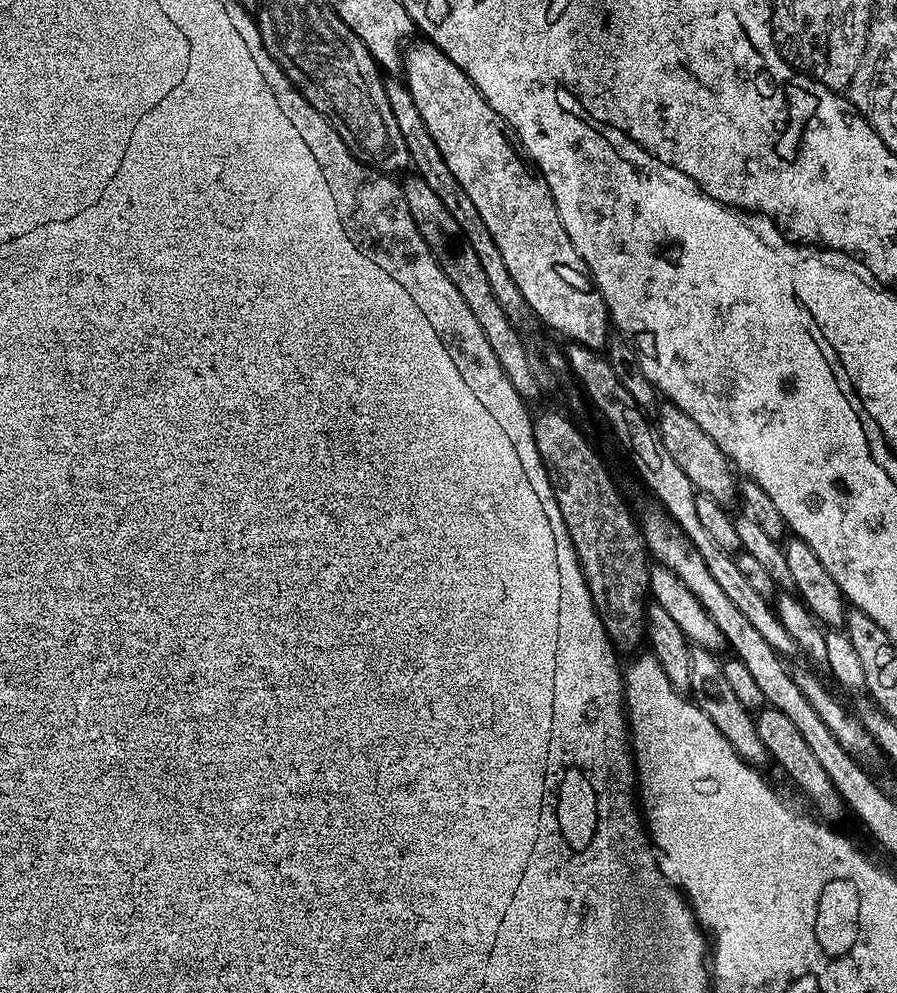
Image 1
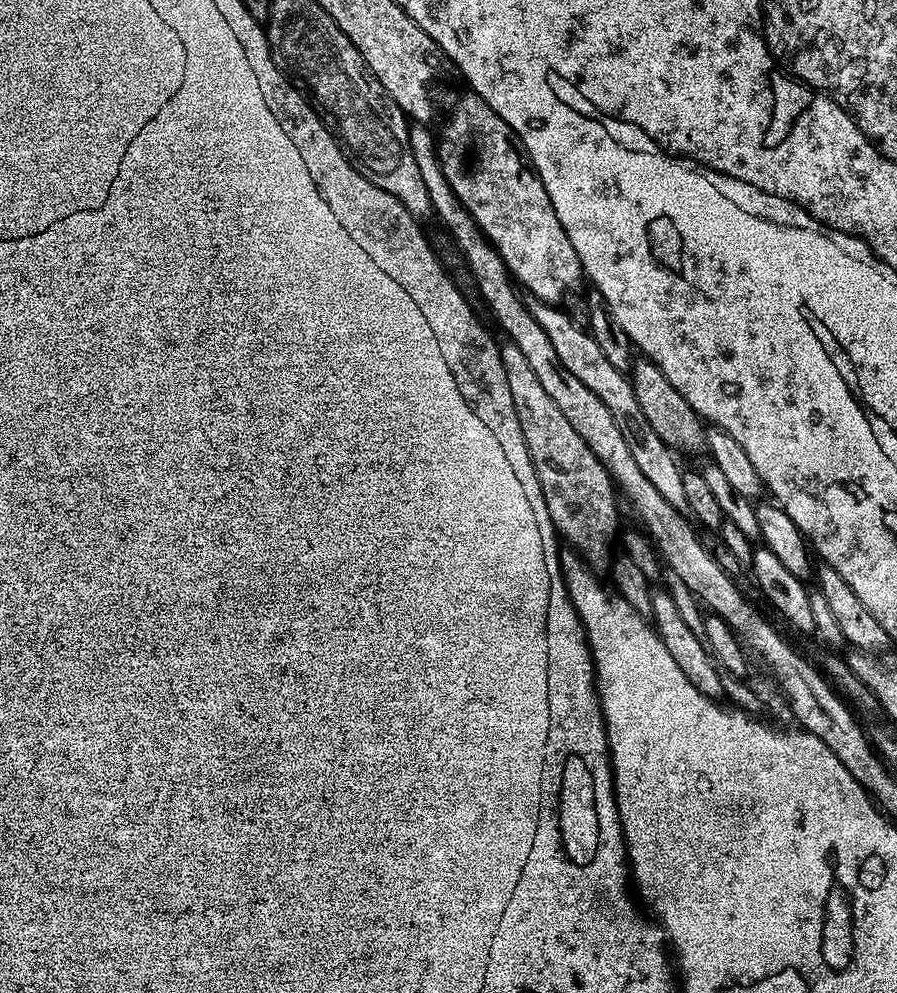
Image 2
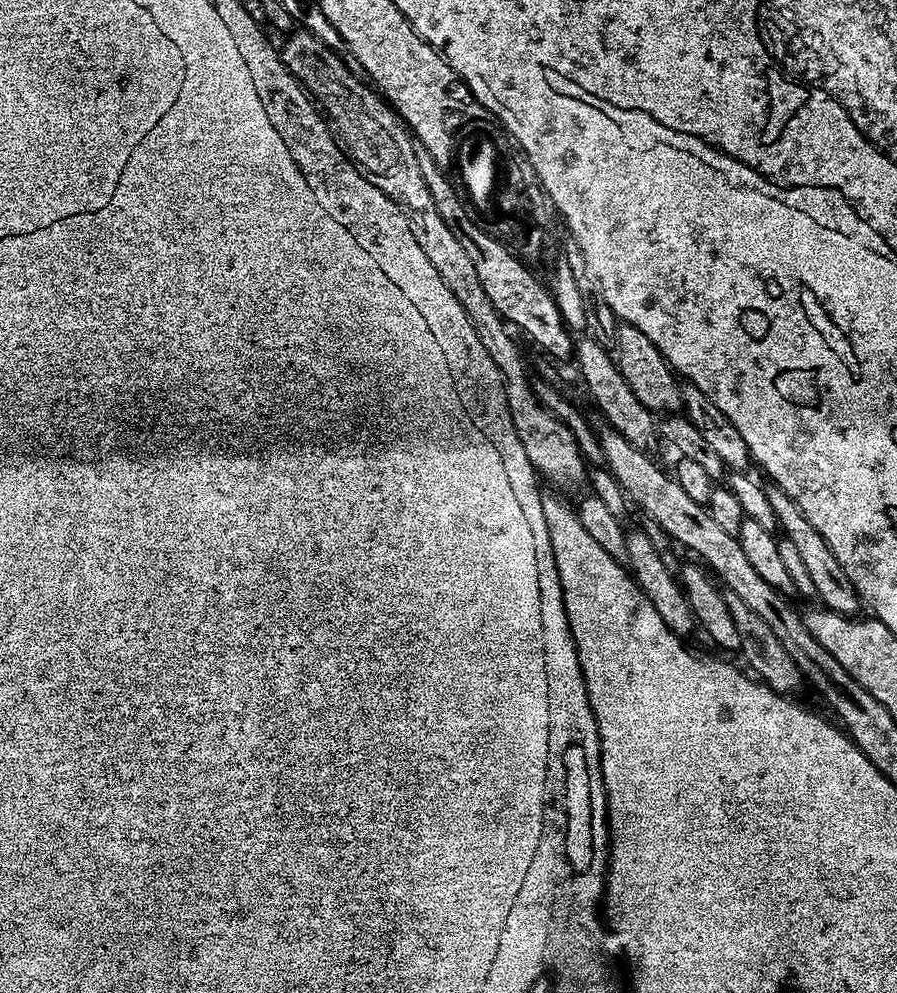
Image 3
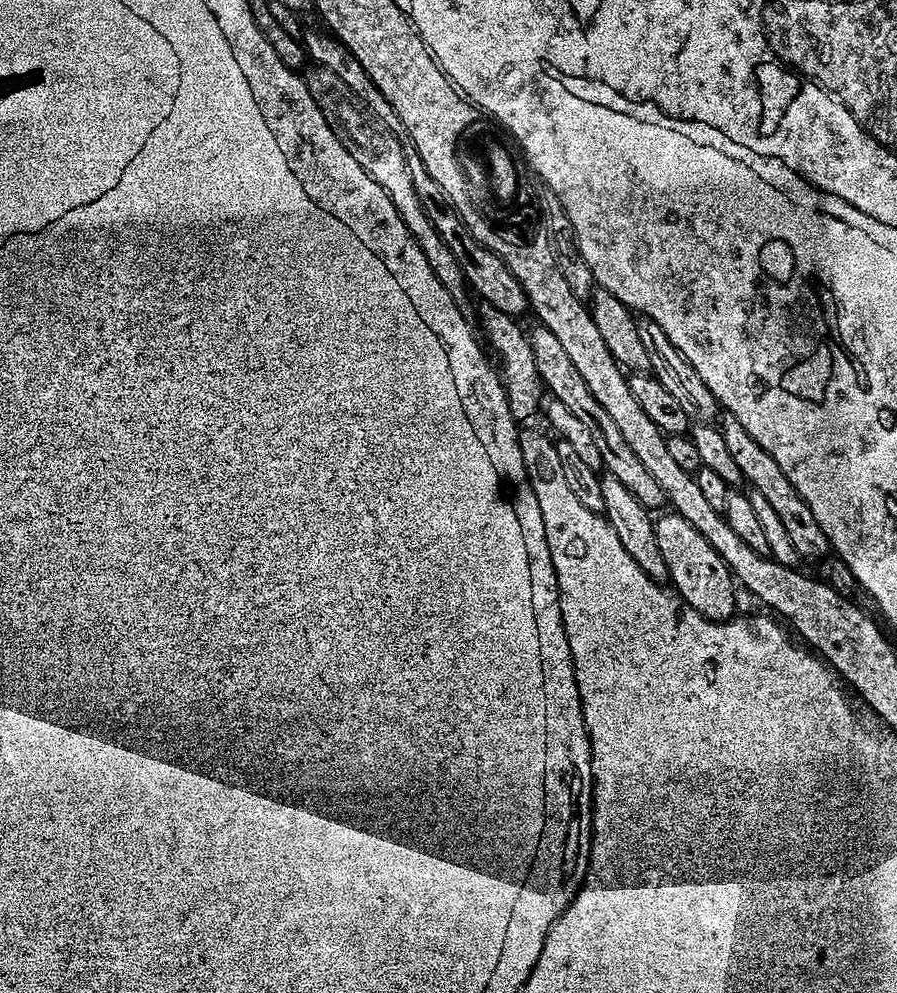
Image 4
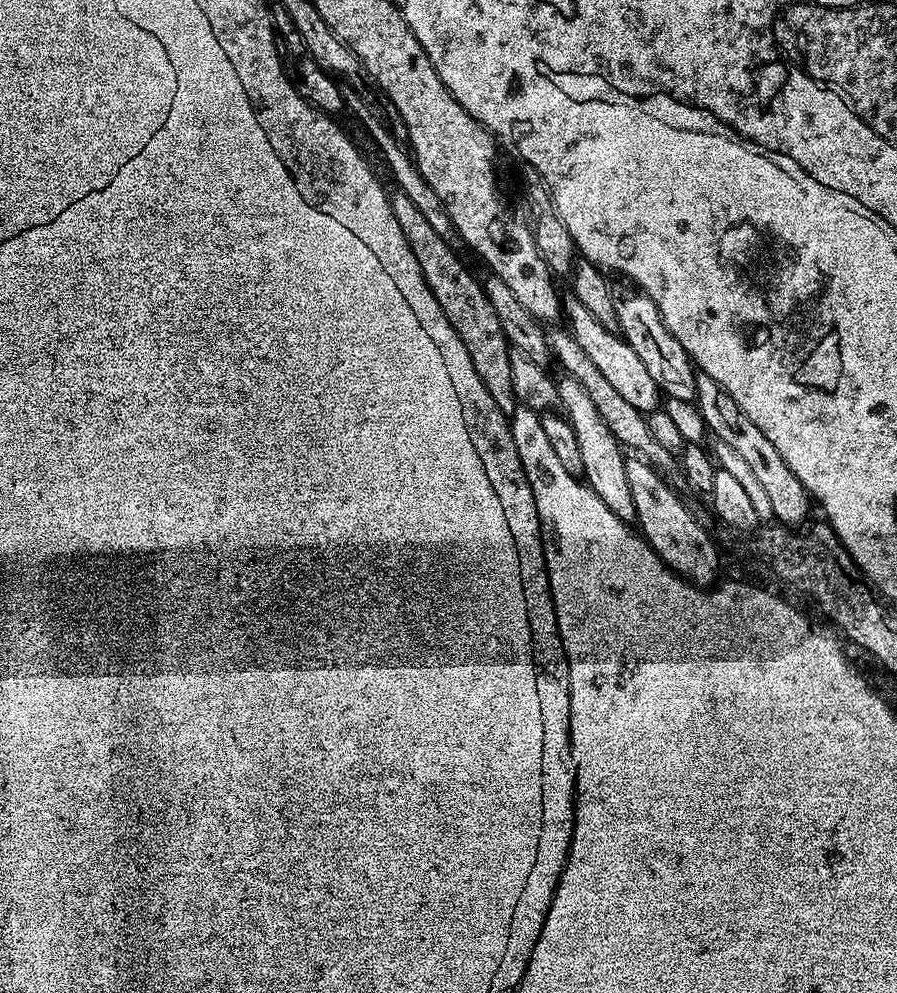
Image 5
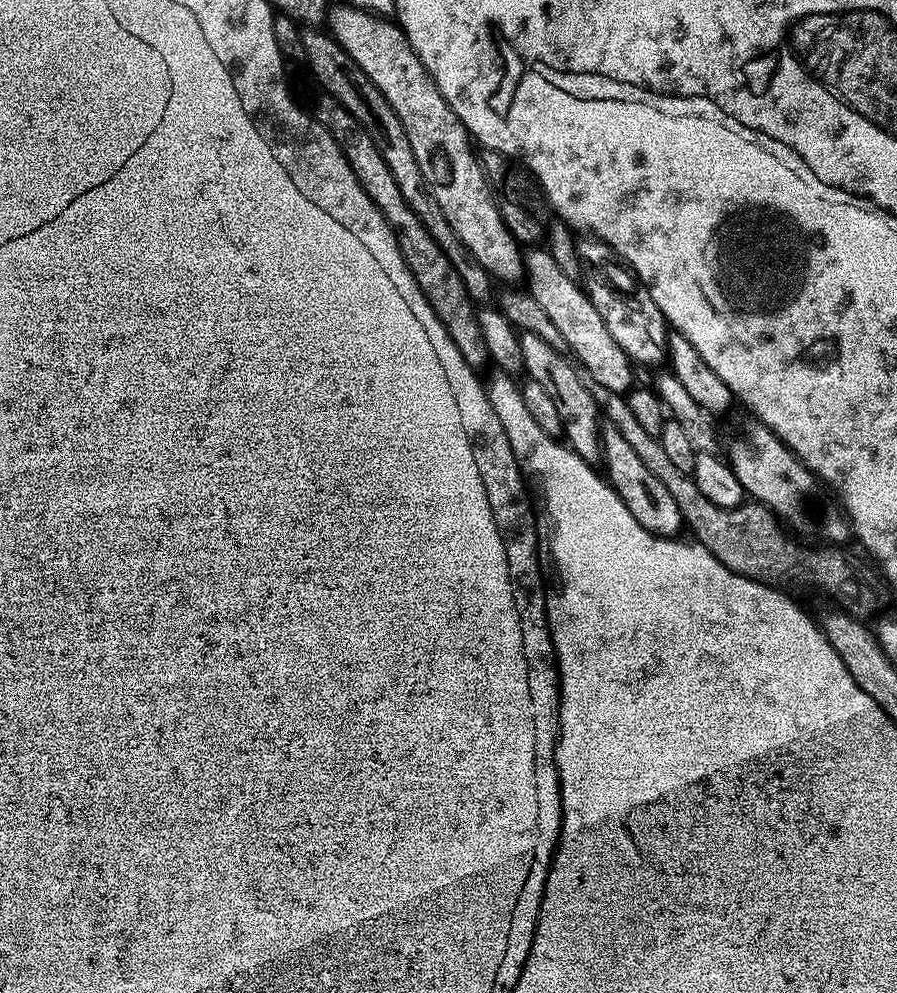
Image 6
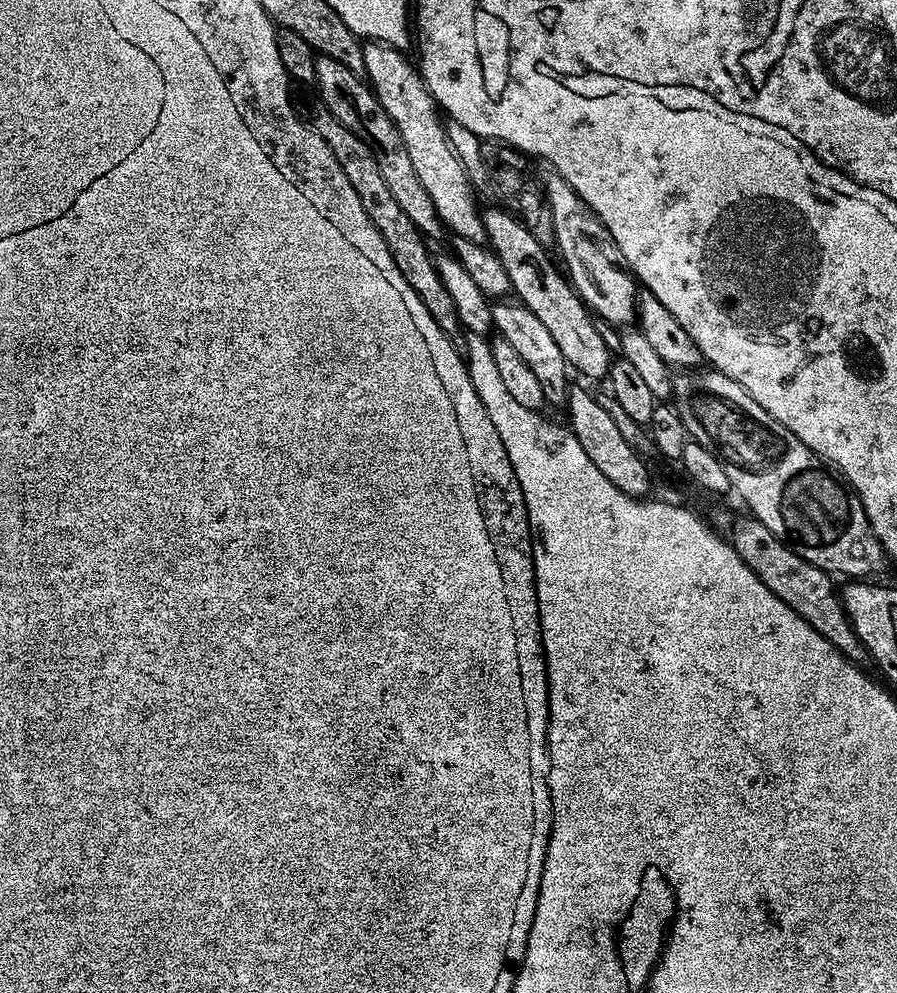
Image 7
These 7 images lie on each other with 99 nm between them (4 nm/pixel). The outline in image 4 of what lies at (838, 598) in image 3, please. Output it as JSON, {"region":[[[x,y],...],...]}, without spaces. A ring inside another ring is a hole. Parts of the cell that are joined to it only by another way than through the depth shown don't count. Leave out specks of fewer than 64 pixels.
{"region":[[[727,414],[721,415],[718,420],[718,429],[722,438],[725,439],[731,457],[734,458],[735,465],[741,470],[743,479],[748,484],[750,482],[751,489],[761,493],[770,502],[771,507],[778,514],[779,521],[782,522],[783,529],[786,530],[787,537],[793,542],[797,554],[802,558],[829,555],[830,545],[826,534],[822,534],[822,526],[818,526],[818,521],[815,520],[814,513],[810,511],[810,506],[806,506],[802,494],[794,490],[794,482],[790,482],[790,478],[782,474],[782,466],[778,466],[778,462],[774,462],[774,458],[770,458],[770,454],[766,454],[766,450],[762,450],[762,446],[758,446],[758,442],[754,442],[750,434],[746,434],[746,426],[742,426],[738,418]]]}

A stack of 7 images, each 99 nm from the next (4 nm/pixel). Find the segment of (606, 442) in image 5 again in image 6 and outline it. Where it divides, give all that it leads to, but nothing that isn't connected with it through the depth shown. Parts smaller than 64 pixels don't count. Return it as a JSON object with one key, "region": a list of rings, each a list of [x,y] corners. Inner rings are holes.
{"region":[[[523,332],[519,337],[525,373],[529,379],[536,380],[553,399],[554,406],[561,415],[565,441],[585,461],[597,463],[603,455],[600,440],[602,416],[593,396],[582,385],[577,367],[570,360],[568,362],[563,353],[554,350],[548,342],[533,332]]]}

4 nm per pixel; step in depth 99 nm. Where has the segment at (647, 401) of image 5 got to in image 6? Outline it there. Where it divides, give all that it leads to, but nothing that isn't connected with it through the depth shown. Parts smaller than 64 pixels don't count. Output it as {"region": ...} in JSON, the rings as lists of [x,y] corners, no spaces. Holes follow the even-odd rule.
{"region":[[[532,246],[524,252],[524,276],[528,280],[527,292],[534,298],[534,302],[538,302],[538,306],[542,306],[543,312],[548,315],[550,322],[554,322],[554,327],[560,331],[562,338],[566,338],[568,352],[572,356],[576,355],[575,363],[580,368],[590,370],[590,375],[600,385],[606,386],[606,390],[627,393],[634,384],[634,362],[628,357],[626,350],[622,350],[622,346],[614,342],[610,330],[606,330],[606,322],[602,322],[602,314],[594,310],[583,287],[570,274],[562,274],[558,262],[554,262],[544,246]]]}

